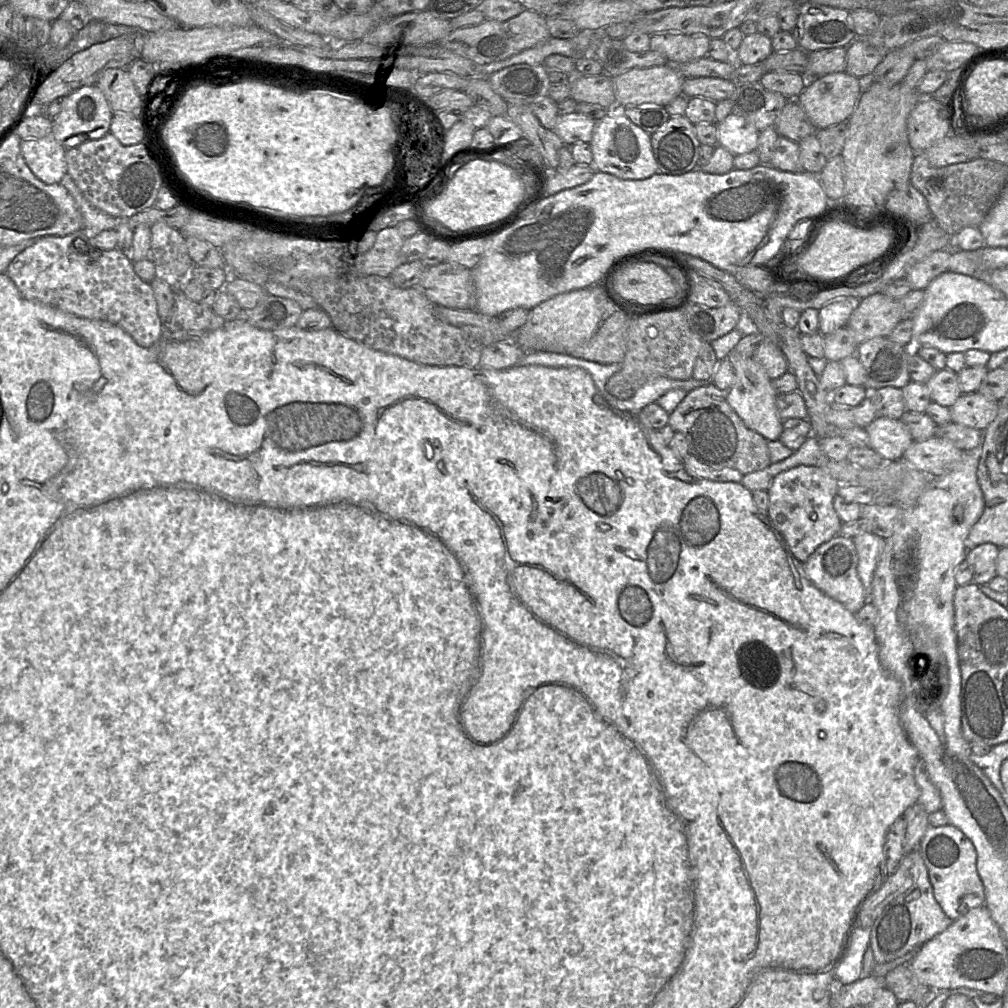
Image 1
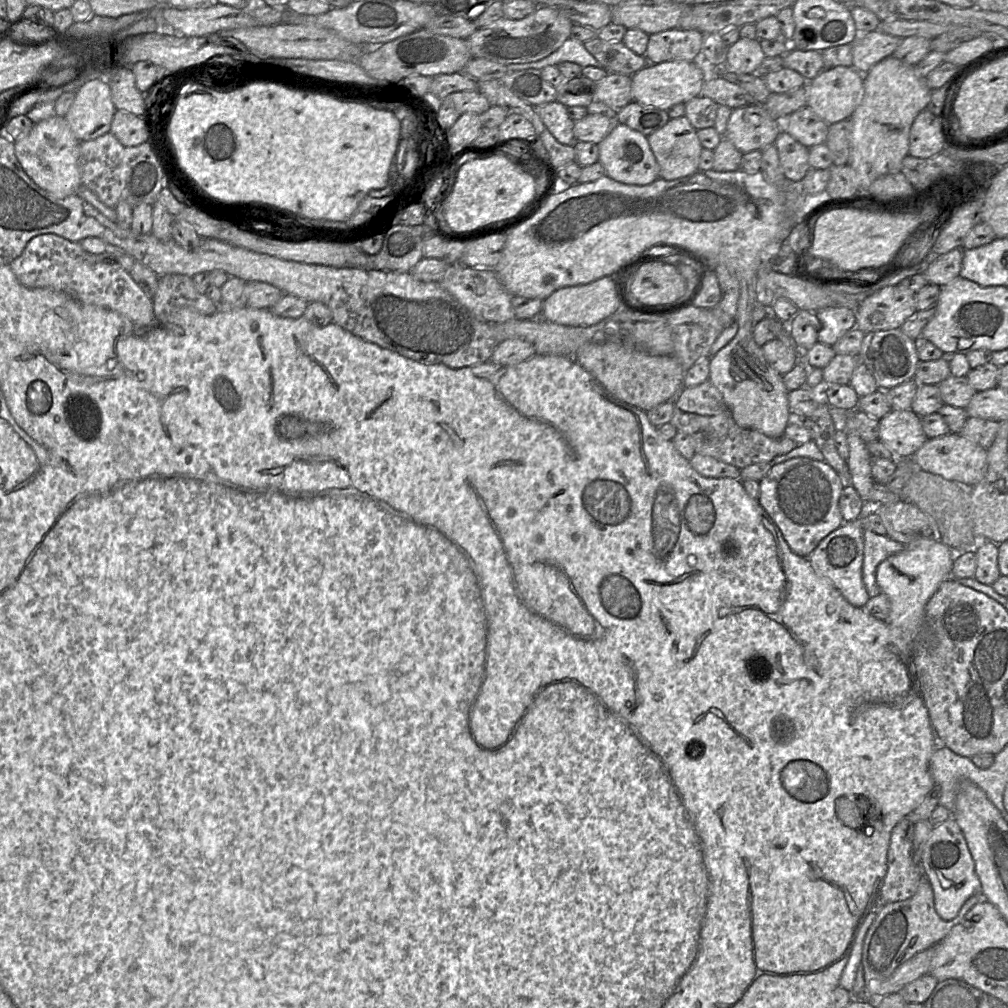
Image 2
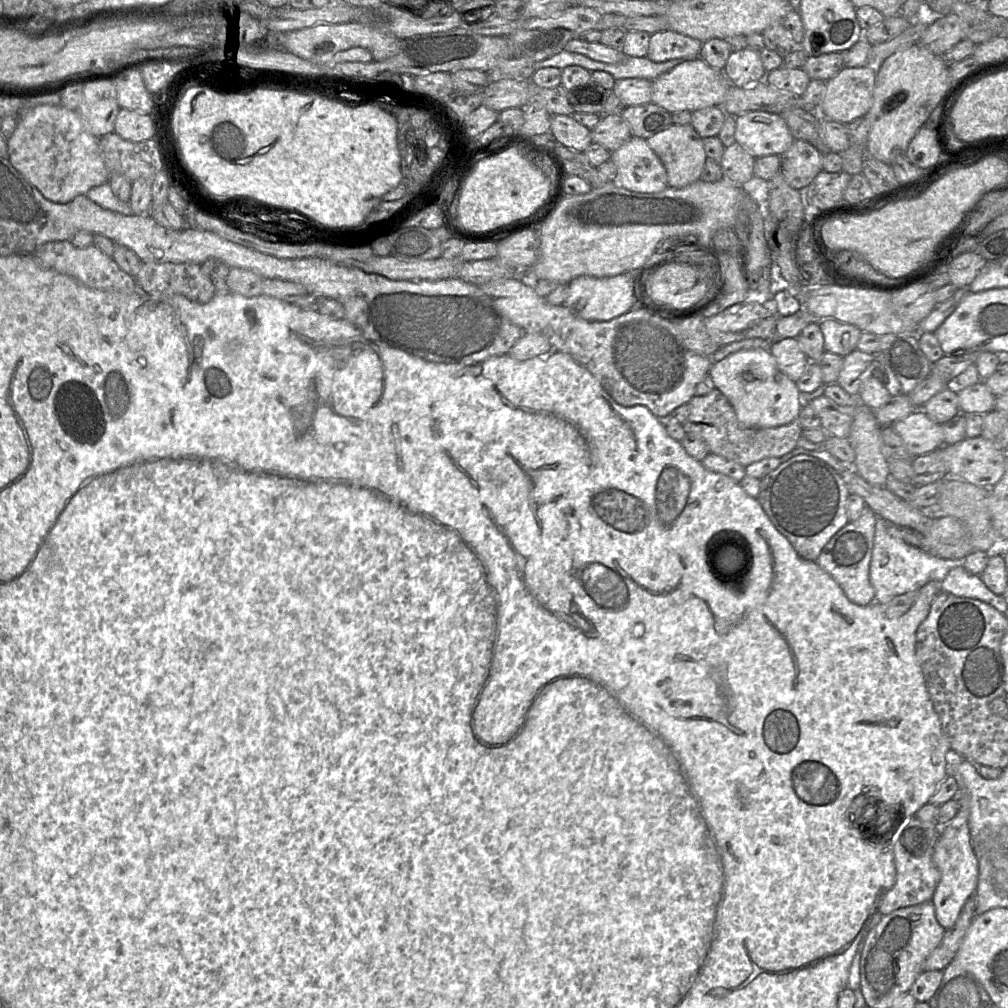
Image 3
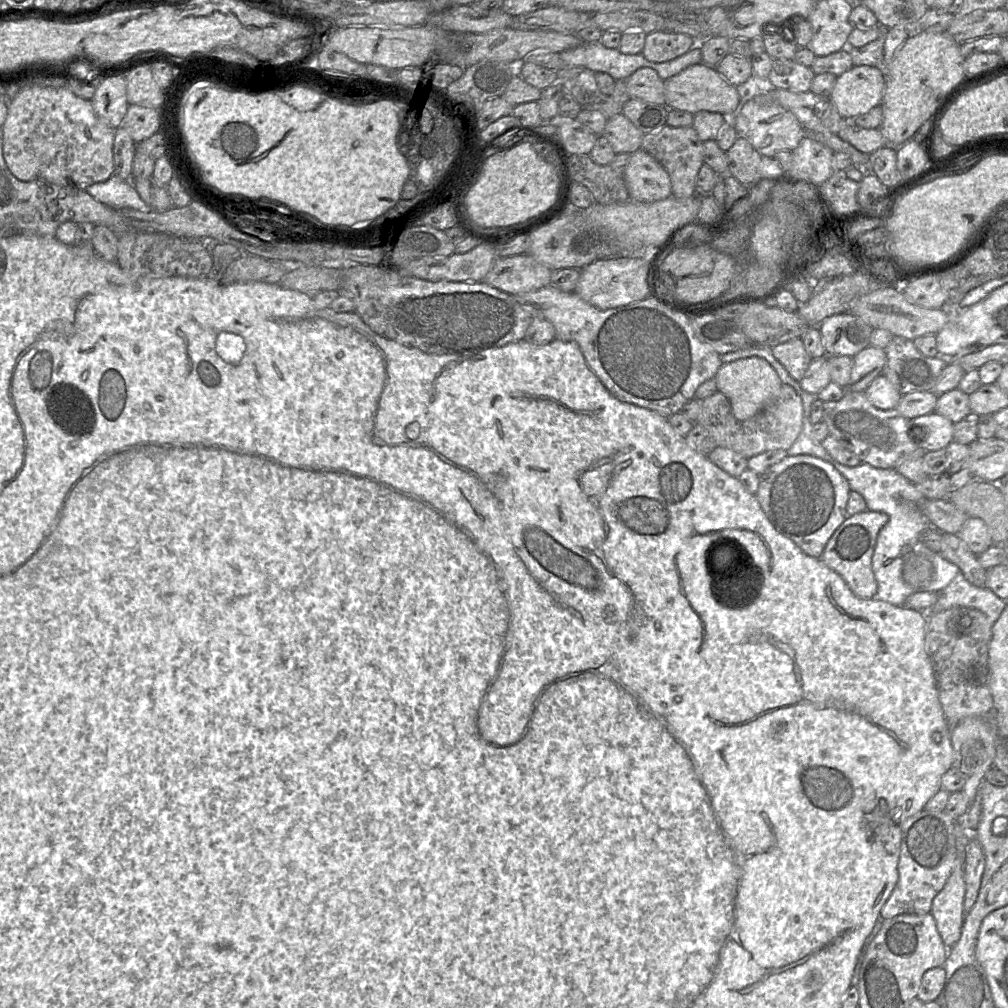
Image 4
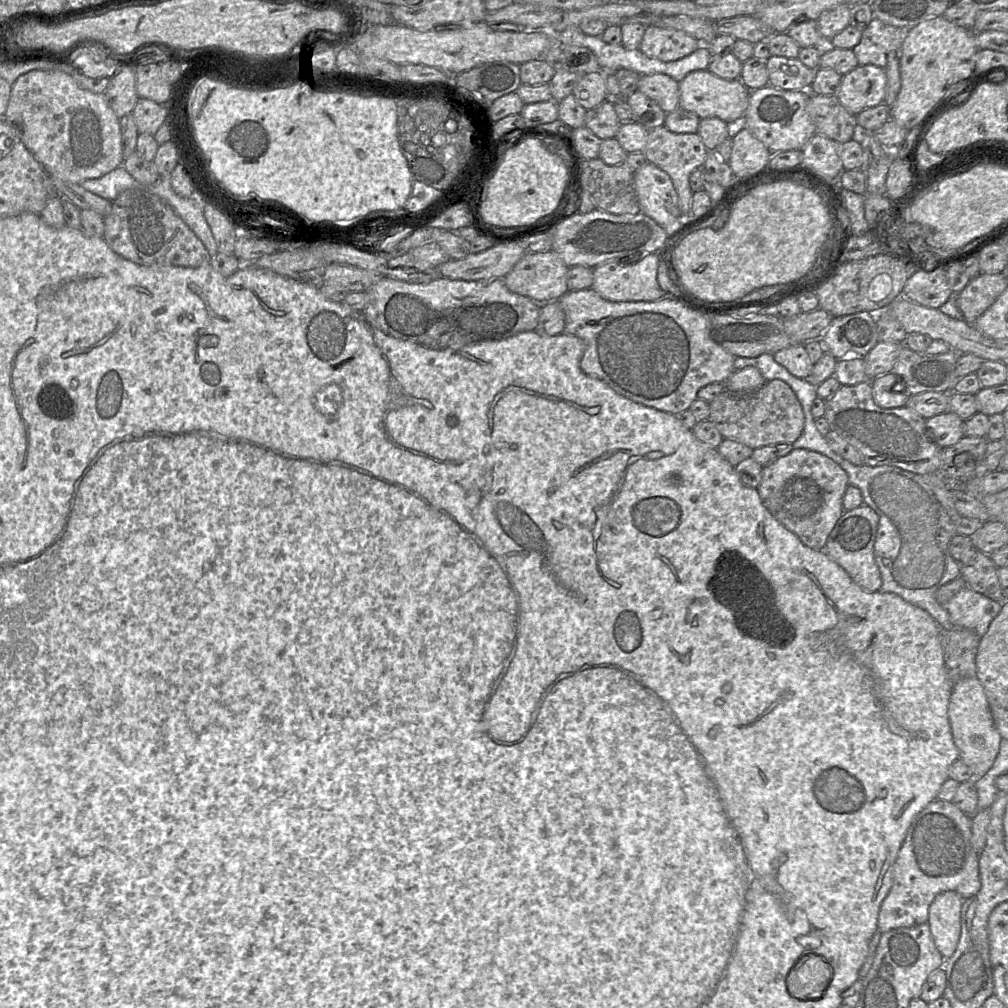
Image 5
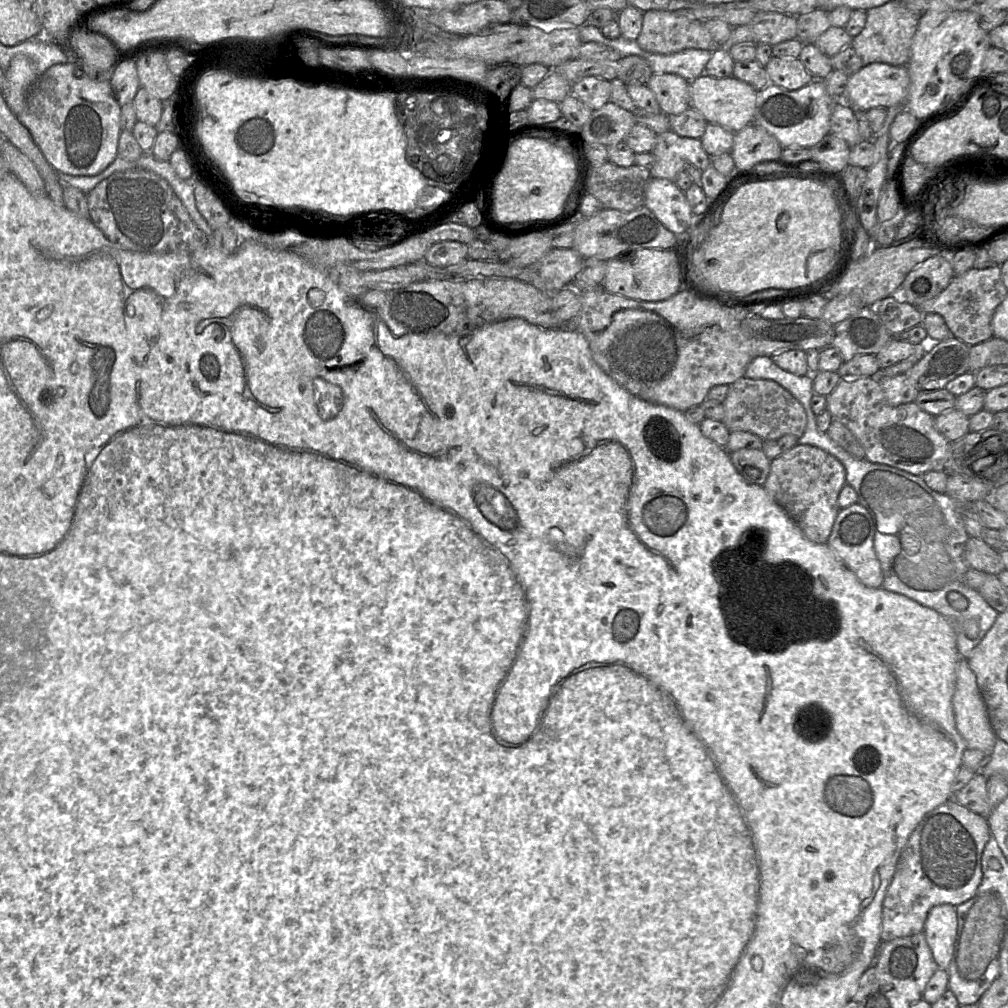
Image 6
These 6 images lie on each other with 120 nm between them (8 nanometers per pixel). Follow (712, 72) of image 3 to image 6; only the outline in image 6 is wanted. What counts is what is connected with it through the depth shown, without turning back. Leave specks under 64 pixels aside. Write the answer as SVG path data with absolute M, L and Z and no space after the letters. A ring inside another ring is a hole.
M702 74L690 82L689 91L691 107L700 112L708 123L718 124L735 133L754 122L758 91L744 81Z

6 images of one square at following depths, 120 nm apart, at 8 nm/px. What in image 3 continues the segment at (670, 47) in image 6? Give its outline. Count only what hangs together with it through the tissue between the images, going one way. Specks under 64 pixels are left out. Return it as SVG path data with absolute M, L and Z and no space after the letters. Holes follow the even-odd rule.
M671 30L658 31L650 35L646 57L653 62L665 62L699 57L702 42Z

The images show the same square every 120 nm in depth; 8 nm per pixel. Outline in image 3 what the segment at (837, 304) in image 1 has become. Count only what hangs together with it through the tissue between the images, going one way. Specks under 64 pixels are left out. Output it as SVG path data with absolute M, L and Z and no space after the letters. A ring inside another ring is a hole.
M832 318L819 321L819 325L824 336L825 351L845 357L857 349L863 333L858 327Z

